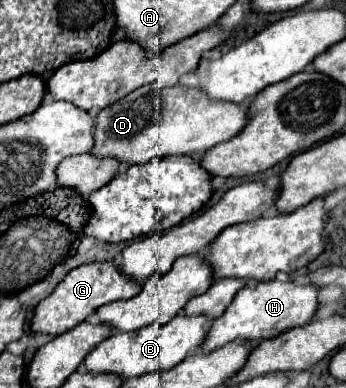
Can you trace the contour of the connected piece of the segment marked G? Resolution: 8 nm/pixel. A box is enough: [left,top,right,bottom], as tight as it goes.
[30,263,140,335]

